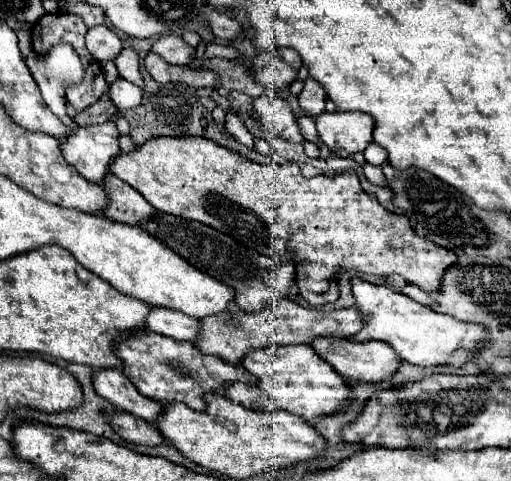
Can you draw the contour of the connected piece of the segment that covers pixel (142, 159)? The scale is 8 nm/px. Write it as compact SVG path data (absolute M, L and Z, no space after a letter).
M152 137L152 141L136 147L134 151L130 153L120 153L120 157L116 157L116 161L112 161L110 165L110 173L114 173L116 177L120 177L122 181L126 181L130 187L134 187L138 193L142 193L142 197L158 211L162 213L170 213L170 215L176 215L176 217L182 217L182 219L190 219L190 221L200 221L204 225L210 225L214 229L220 229L222 233L228 233L230 237L234 237L236 241L244 243L246 247L250 249L256 249L258 253L264 253L264 255L280 255L280 257L292 257L292 263L296 267L296 287L300 291L300 297L304 301L308 301L310 305L324 305L324 303L330 303L330 301L336 301L338 297L338 287L336 287L336 275L340 271L362 271L362 273L372 273L372 275L402 275L408 283L414 283L418 285L420 289L424 291L436 291L438 285L440 285L440 277L442 277L442 271L446 267L450 267L454 261L456 261L456 255L432 241L426 241L424 237L418 237L408 219L404 215L398 215L398 213L390 213L388 209L384 209L378 199L370 193L366 193L362 187L360 187L360 181L358 181L358 175L354 169L348 169L344 173L336 173L336 175L316 175L316 177L304 177L302 175L302 169L296 165L296 163L282 163L282 165L260 165L260 163L254 163L254 161L248 161L244 157L240 157L240 153L232 153L230 149L224 149L222 145L216 145L214 141L204 141L204 137Z

